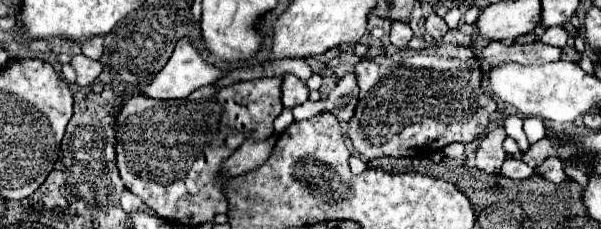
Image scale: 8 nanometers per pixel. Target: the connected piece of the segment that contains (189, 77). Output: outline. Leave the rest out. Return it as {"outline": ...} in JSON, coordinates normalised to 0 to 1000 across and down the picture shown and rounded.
{"outline":[[[309,157],[309,166],[303,166],[303,175],[293,192],[293,210],[290,210],[283,262],[276,271],[276,288],[256,332],[253,367],[246,367],[246,376],[236,393],[236,410],[243,410],[243,419],[250,419],[250,428],[266,428],[266,437],[276,437],[276,428],[309,428],[309,419],[316,419],[326,384],[336,384],[336,376],[346,376],[346,367],[359,367],[359,358],[369,349],[376,323],[379,323],[376,306],[369,306],[369,297],[363,297],[363,288],[356,288],[356,279],[346,279],[346,271],[336,253],[336,227],[323,201],[323,175]]]}

